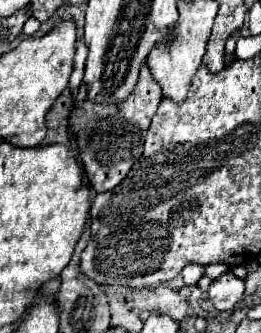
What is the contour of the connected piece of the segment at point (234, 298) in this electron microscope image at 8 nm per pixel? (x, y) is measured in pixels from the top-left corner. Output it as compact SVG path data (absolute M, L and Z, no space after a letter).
M227 272L211 282L207 294L217 310L231 310L241 300L243 290L245 290L243 280L237 278L233 272Z

